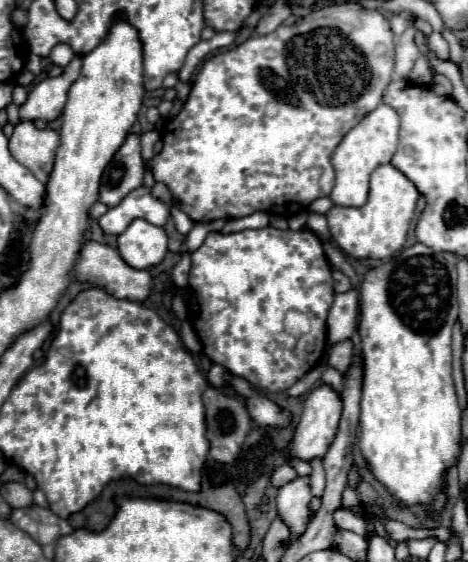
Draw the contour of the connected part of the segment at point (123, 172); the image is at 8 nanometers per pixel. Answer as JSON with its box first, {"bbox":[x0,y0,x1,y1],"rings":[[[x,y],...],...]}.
{"bbox":[100,133,144,207],"rings":[[[130,133],[124,145],[116,151],[112,161],[104,169],[100,185],[100,201],[108,207],[114,207],[116,203],[120,203],[120,199],[124,199],[124,195],[140,187],[142,179],[144,179],[144,159],[140,149],[140,135]]]}

